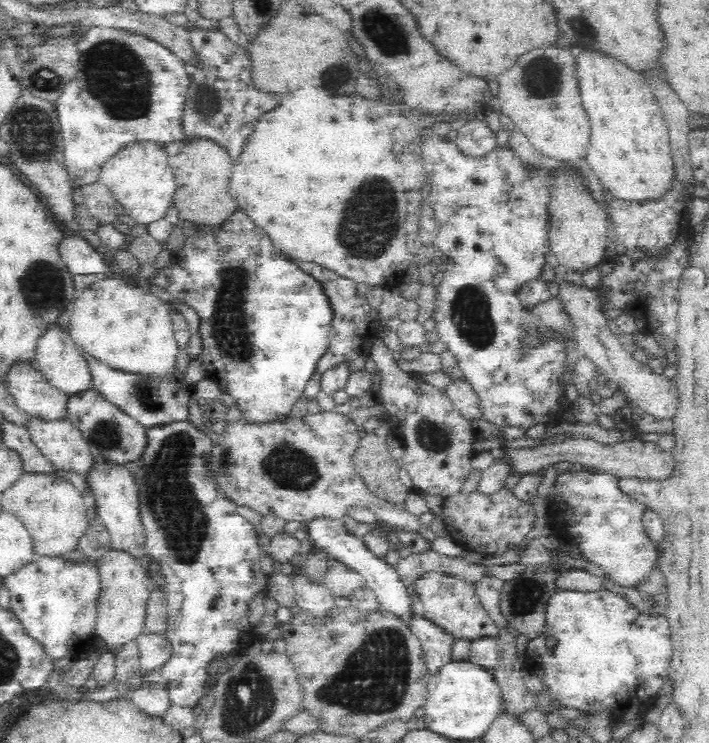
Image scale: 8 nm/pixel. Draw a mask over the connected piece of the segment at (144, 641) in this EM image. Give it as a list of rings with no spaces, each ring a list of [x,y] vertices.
[[[165,633],[142,634],[136,640],[139,652],[139,671],[142,675],[159,671],[173,656],[170,639]]]

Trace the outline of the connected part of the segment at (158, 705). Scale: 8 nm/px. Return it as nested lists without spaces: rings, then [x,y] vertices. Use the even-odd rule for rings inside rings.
[[[147,681],[141,682],[130,699],[142,712],[154,717],[162,717],[172,704],[165,687]]]

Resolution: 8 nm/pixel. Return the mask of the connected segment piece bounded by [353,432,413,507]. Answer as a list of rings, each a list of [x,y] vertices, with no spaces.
[[[364,432],[358,451],[354,454],[353,465],[375,497],[399,507],[404,506],[410,494],[408,491],[413,489],[400,481],[400,465],[387,450],[384,438]]]

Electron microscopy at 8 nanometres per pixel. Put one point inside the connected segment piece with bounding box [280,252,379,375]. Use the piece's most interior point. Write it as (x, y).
(354, 321)

